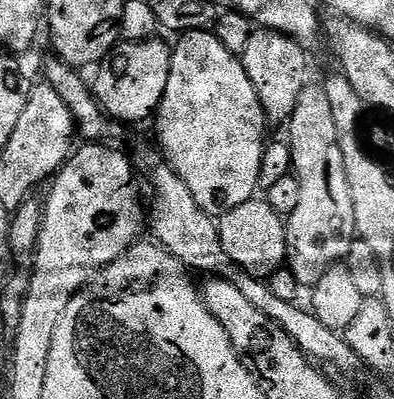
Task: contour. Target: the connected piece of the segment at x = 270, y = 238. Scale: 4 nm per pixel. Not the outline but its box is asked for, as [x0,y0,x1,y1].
[218,198,287,278]

